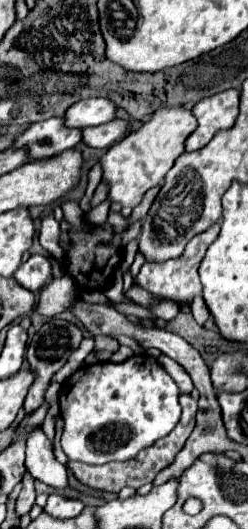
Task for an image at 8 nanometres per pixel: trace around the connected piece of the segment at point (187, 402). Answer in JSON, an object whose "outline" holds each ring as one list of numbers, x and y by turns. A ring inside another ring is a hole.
{"outline":[[181,395,181,397,179,397,179,403,181,403,181,407,183,407,185,413,181,415,177,427,175,427,167,437,163,437,163,439,155,441,151,447,143,449,135,459,129,459,129,461,125,461,125,463,115,461,115,463,105,463,105,465,87,465,87,463,79,463,79,461,69,461,67,467,73,471,73,475,75,475,81,483,85,483,85,485,89,485,89,487,93,487,93,489,103,489,103,491,113,491,113,493,119,493,125,485,127,485,127,487,133,487,133,489,139,489,139,487,145,485,145,483,153,483,155,475,157,475,163,467,167,467,167,465,175,459,175,455,183,449,187,437,191,435,191,431,193,431,193,427,195,427,197,401,195,401,191,395]]}

